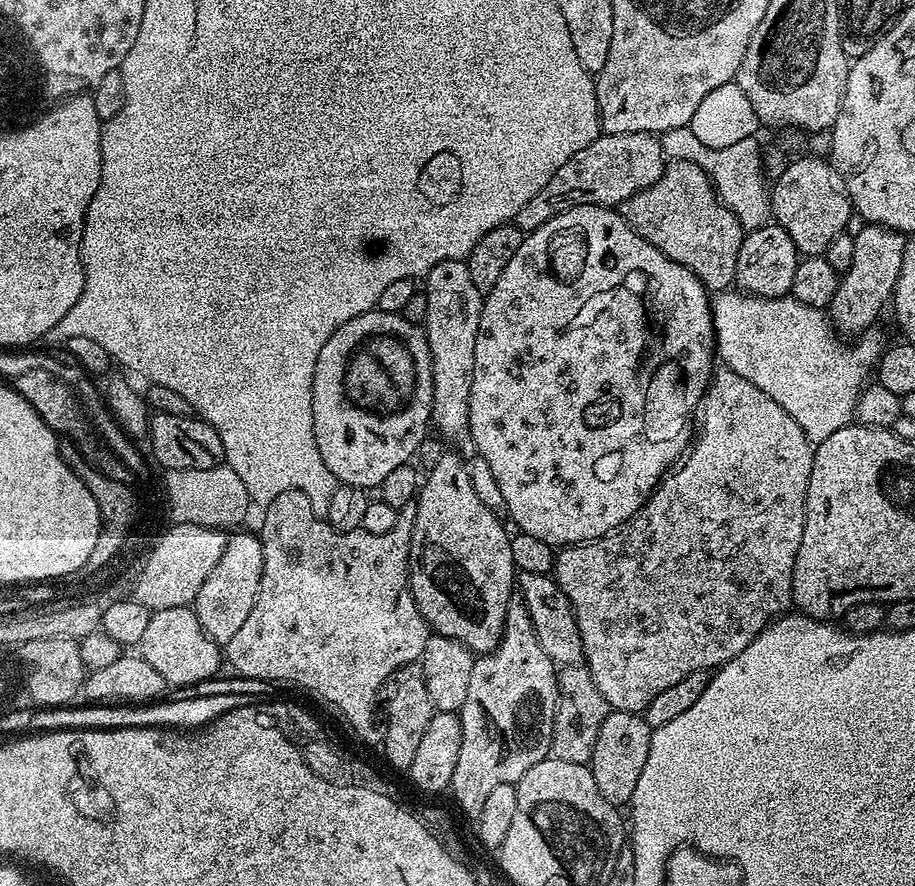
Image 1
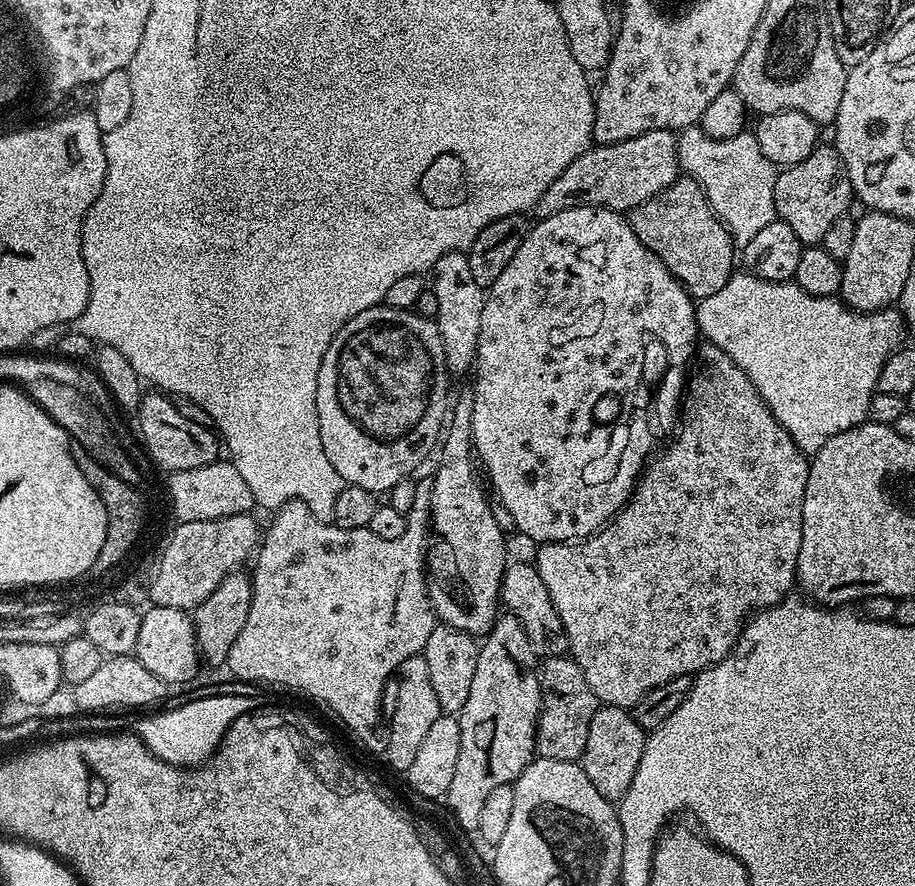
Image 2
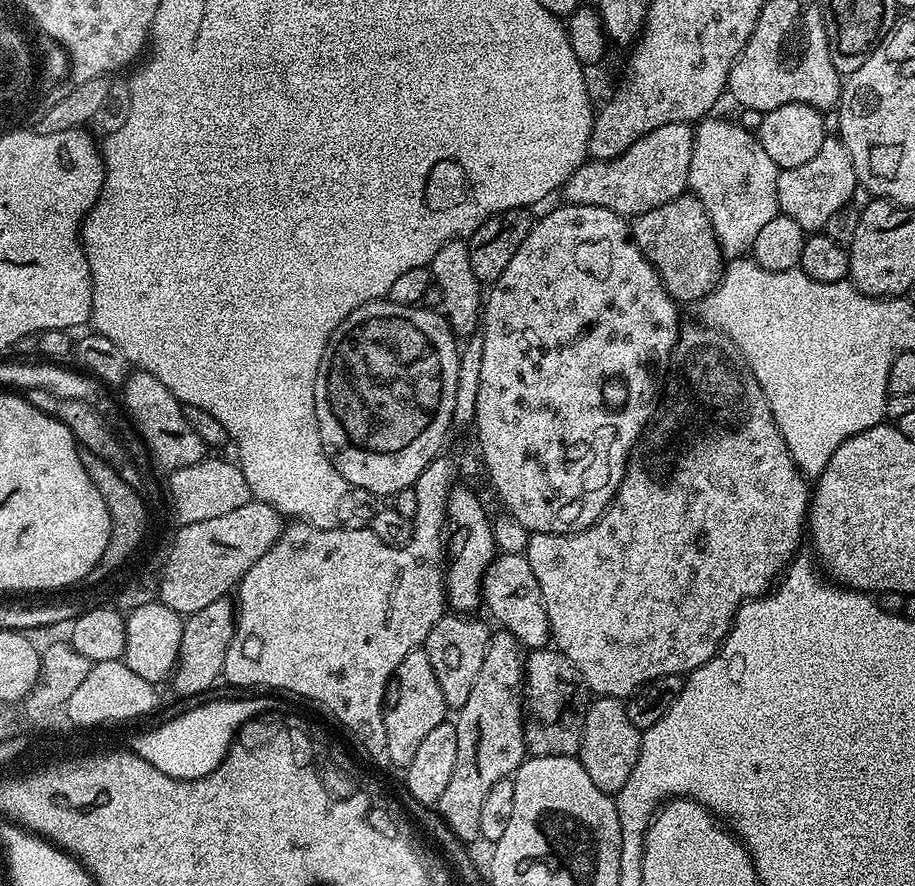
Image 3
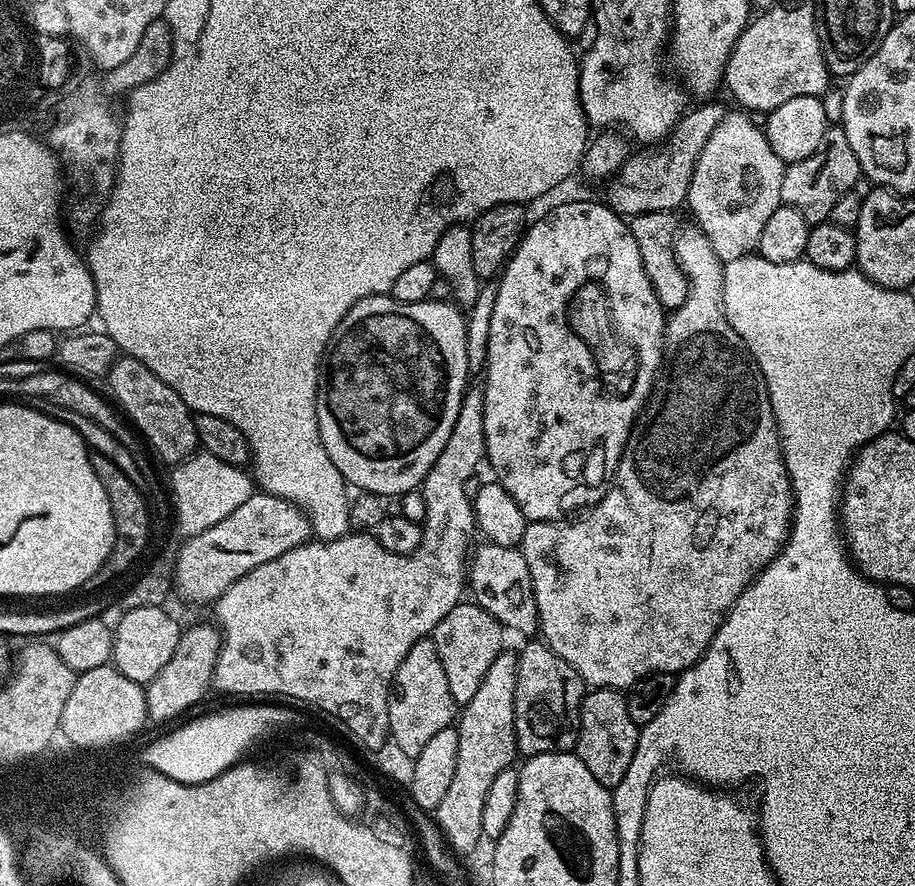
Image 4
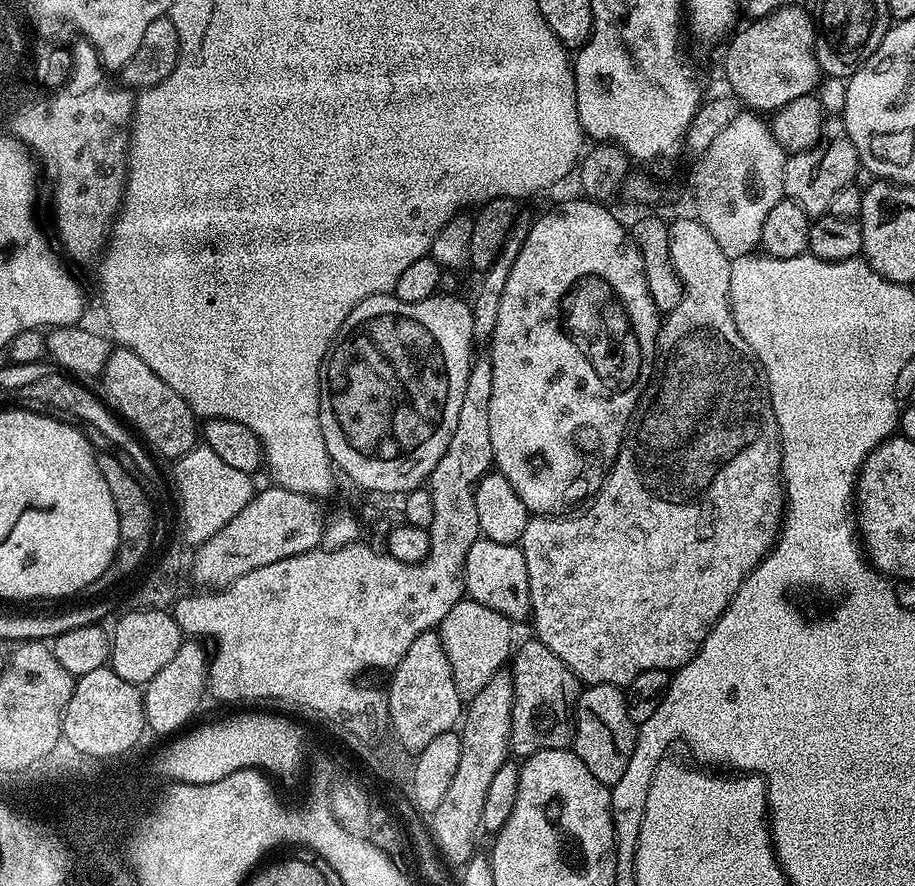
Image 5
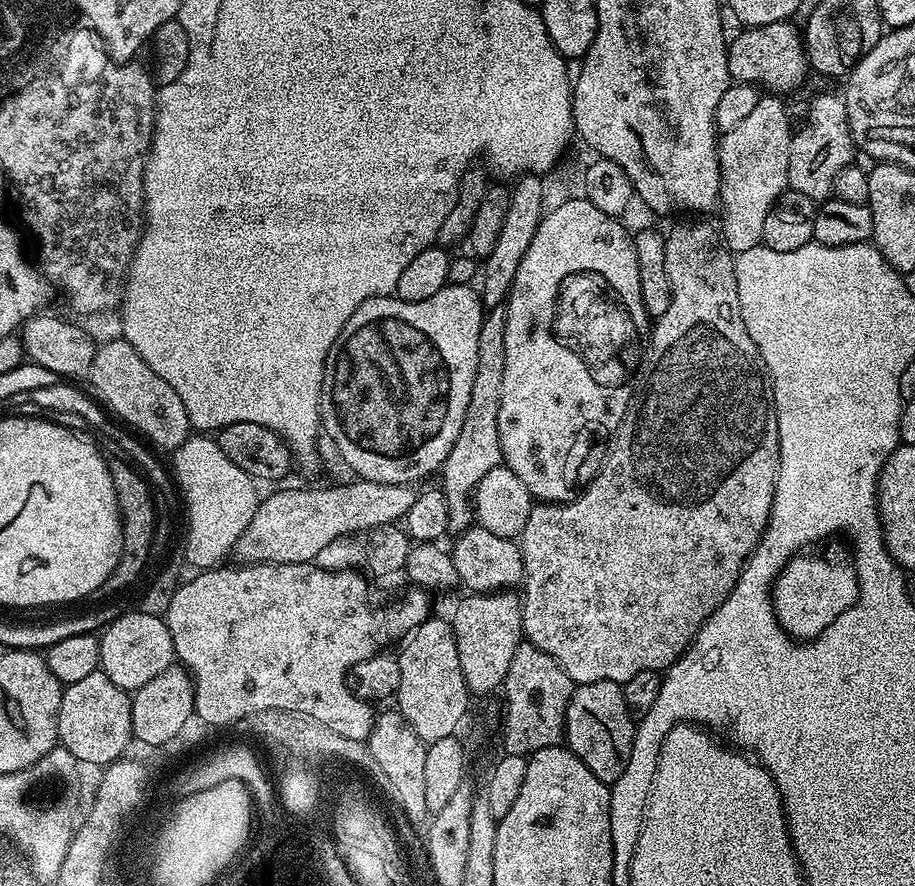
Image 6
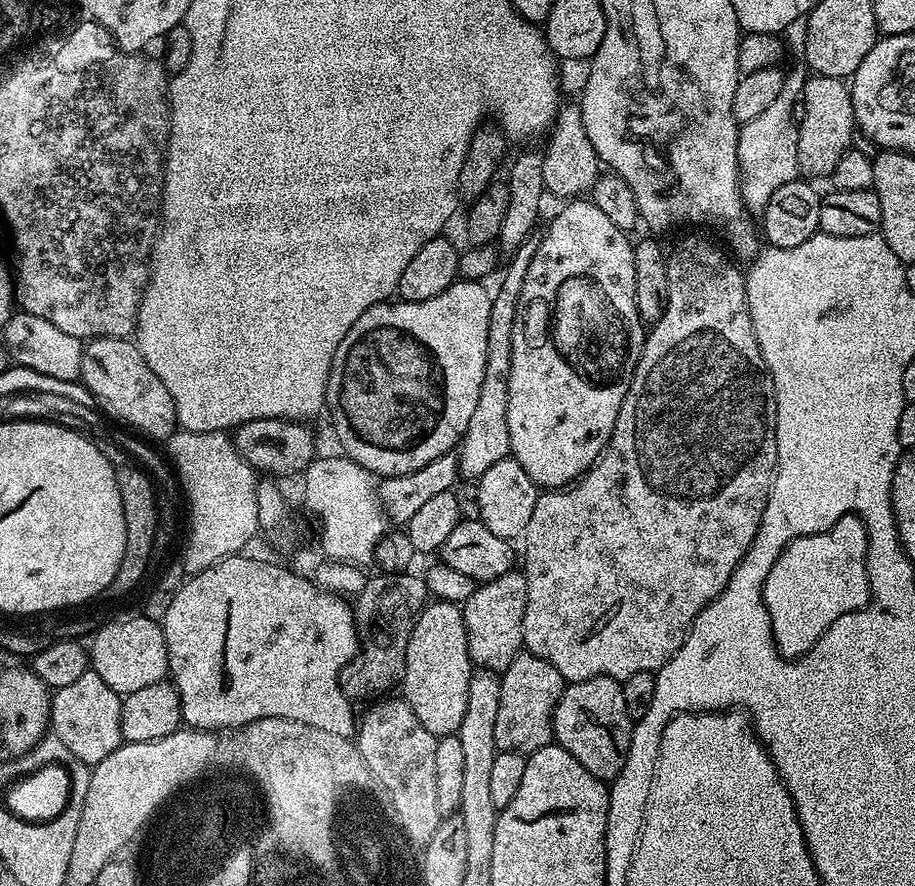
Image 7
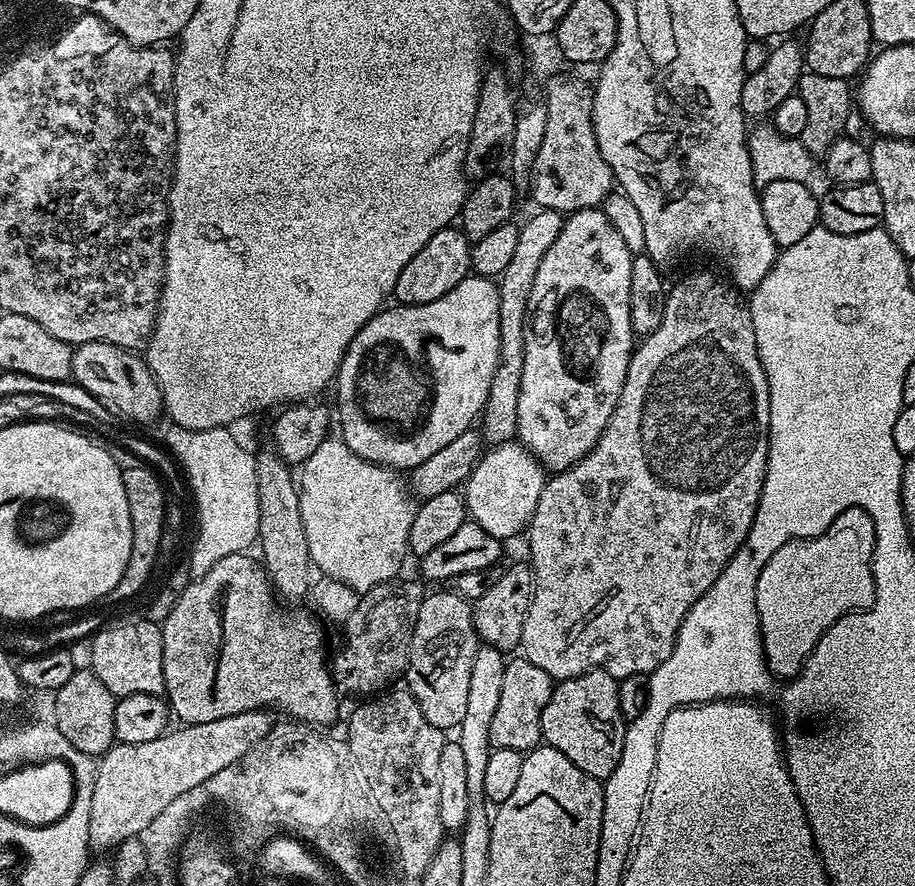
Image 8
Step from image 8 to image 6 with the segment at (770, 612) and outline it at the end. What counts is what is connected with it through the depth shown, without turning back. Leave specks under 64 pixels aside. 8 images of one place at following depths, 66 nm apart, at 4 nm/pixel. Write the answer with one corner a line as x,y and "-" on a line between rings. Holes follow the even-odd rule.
832,544
821,556
797,554
772,582
772,609
780,629
797,642
814,639
838,614
846,614
860,599
860,580
849,549

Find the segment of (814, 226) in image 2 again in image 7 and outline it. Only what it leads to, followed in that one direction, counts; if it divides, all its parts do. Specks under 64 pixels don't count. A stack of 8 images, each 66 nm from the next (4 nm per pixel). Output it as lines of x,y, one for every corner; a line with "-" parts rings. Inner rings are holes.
815,74
809,75
804,82
804,91
802,93
802,108
804,104
804,113
799,113
798,116
798,162
800,163
801,173
808,178
816,178
812,176
824,176
824,178
831,177
834,166
838,166
838,158
842,158
842,154
846,154
853,147
852,135
857,135
858,129
856,126
856,119
854,118
854,106
852,105
852,89
839,76
817,76

